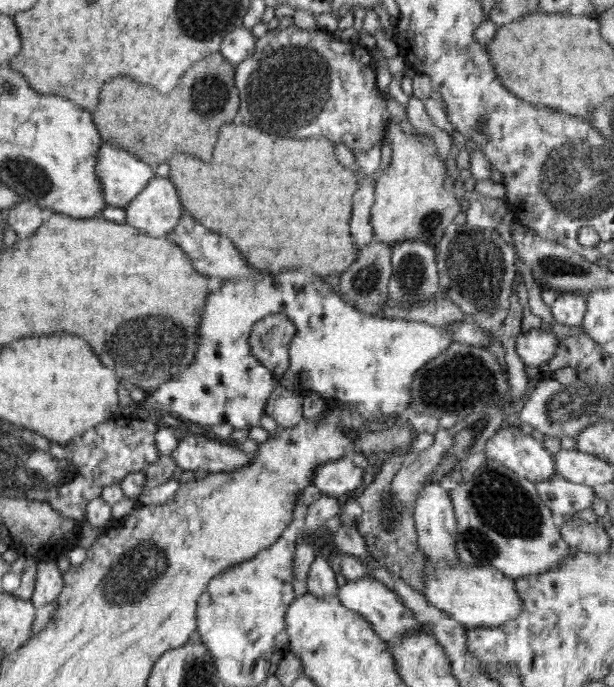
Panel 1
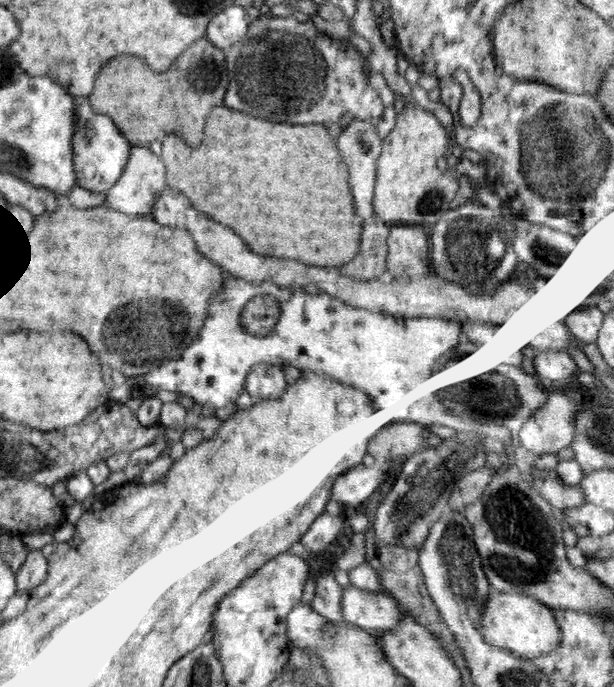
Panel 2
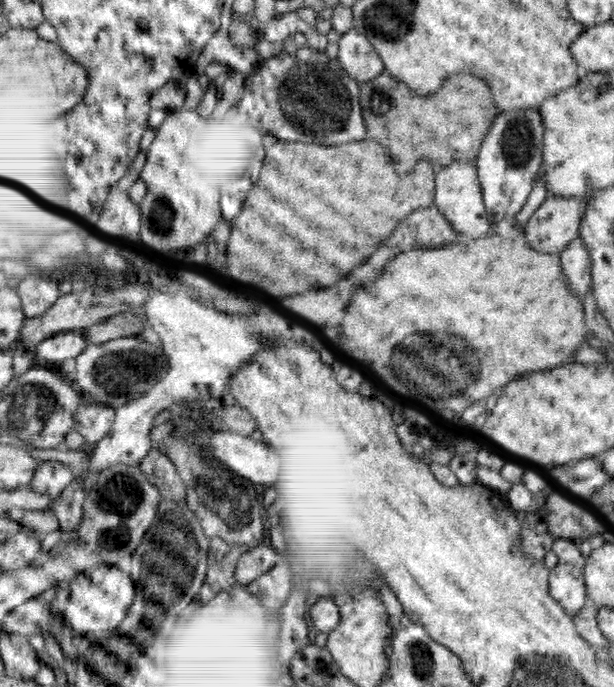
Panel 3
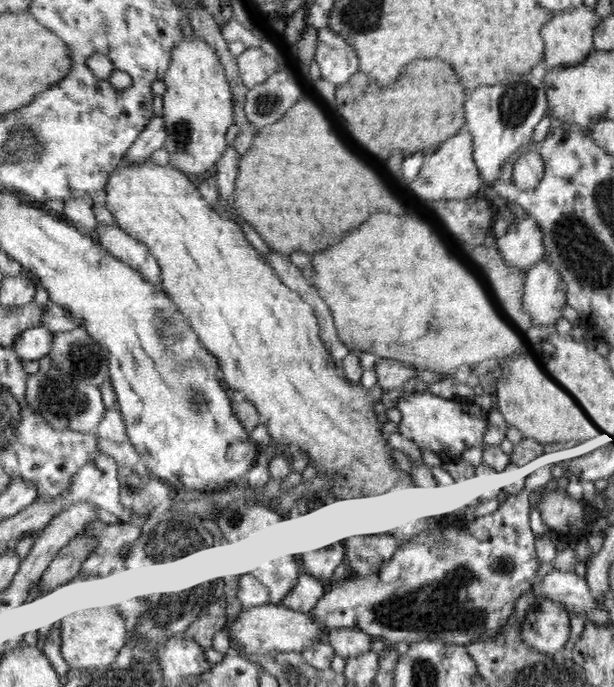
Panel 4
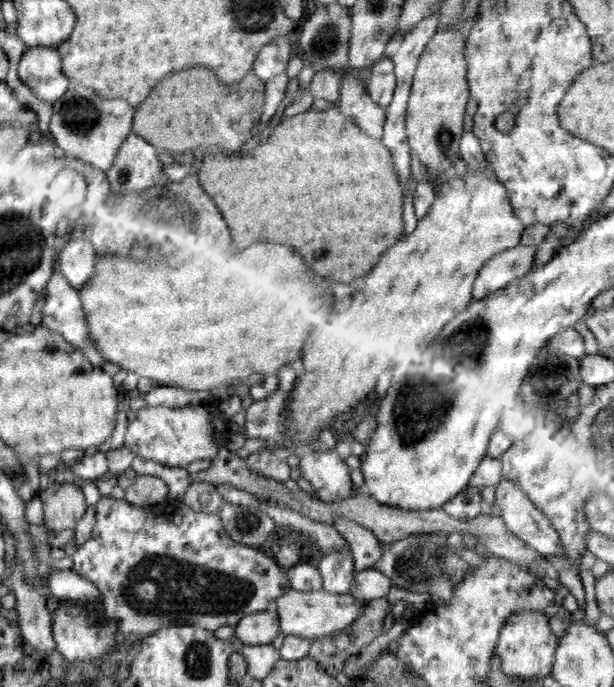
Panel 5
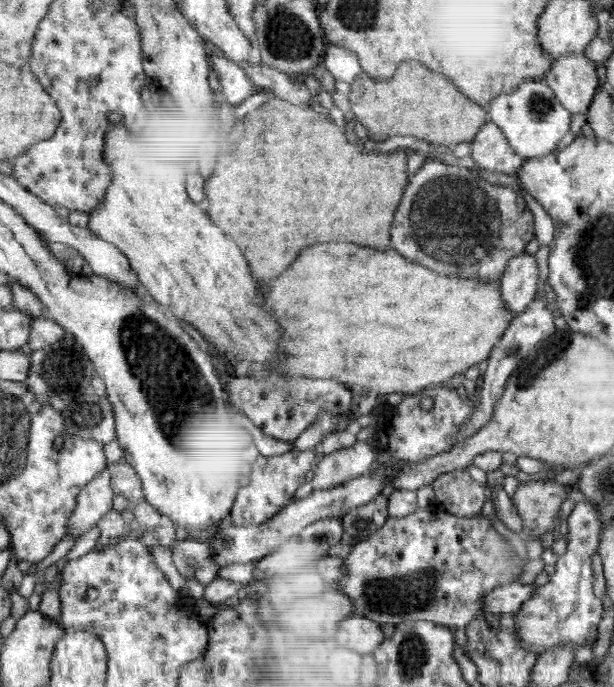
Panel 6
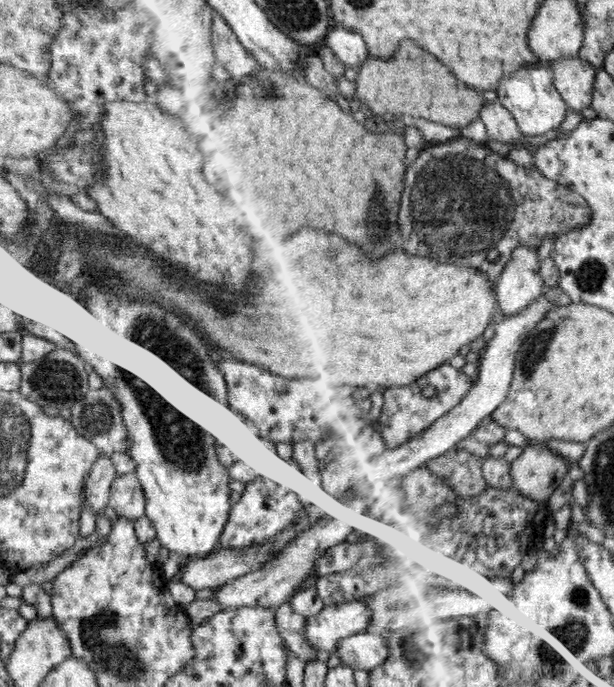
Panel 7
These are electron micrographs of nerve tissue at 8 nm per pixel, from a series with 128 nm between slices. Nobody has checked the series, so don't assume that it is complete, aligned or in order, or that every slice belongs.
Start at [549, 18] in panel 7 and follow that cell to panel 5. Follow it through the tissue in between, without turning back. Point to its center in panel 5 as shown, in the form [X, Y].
[43, 19]

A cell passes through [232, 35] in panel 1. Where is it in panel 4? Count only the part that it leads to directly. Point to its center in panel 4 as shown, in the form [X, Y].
[339, 63]

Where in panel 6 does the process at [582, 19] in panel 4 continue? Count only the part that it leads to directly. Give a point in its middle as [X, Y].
[574, 79]

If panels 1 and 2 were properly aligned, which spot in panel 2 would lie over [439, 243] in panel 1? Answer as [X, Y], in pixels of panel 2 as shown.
[431, 232]

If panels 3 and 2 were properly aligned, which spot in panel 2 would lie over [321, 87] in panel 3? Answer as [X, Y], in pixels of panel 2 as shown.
[274, 60]

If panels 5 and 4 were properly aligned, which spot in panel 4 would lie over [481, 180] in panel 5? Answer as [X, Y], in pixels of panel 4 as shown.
[143, 151]

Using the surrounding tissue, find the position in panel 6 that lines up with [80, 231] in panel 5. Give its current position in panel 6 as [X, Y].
[528, 236]

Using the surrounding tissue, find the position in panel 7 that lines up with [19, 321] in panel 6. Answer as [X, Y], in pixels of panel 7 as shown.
[14, 337]

